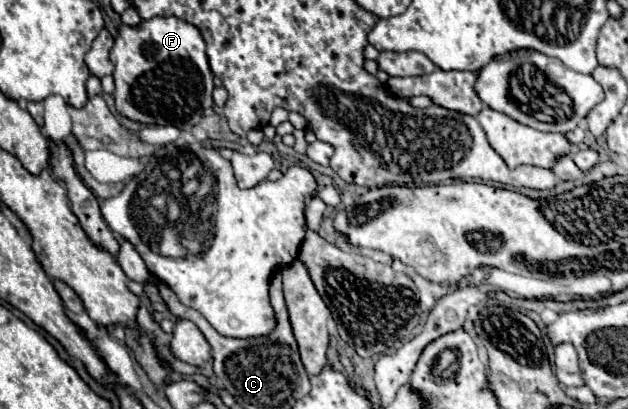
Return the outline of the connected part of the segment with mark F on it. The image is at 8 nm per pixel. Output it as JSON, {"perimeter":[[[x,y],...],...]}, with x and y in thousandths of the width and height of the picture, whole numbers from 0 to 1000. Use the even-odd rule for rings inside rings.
{"perimeter":[[[245,42],[223,51],[217,66],[191,61],[175,144],[185,159],[185,267],[197,286],[223,301],[303,315],[315,306],[325,281],[338,276],[341,183],[331,164],[325,95],[309,61],[283,42]]]}

